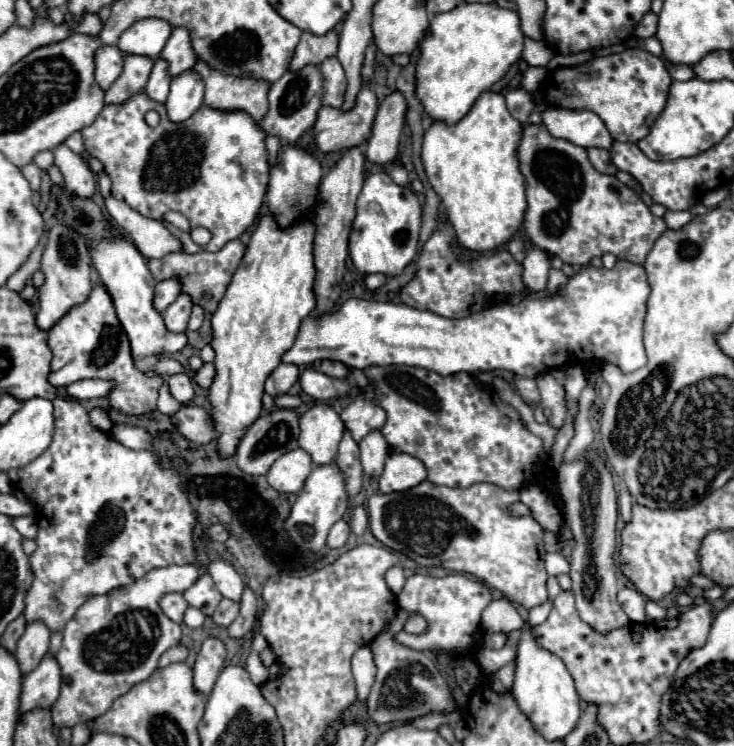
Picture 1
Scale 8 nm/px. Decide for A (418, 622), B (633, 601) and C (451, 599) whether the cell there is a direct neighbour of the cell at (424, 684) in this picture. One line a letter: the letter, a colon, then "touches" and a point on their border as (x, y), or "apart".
A: touches (407, 621)
B: apart
C: touches (408, 646)

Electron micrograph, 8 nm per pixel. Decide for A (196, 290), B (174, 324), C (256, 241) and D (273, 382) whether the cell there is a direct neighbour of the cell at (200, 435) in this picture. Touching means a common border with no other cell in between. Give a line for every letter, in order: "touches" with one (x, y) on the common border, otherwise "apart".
A: apart
B: apart
C: touches (211, 424)
D: apart

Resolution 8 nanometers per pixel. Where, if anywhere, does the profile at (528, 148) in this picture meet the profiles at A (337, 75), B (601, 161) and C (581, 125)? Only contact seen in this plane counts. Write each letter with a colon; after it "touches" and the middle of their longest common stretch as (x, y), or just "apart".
A: apart
B: touches (595, 167)
C: touches (562, 139)

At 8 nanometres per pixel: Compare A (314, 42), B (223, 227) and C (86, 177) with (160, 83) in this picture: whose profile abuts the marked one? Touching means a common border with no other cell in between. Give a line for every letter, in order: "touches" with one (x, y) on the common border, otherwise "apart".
A: apart
B: touches (151, 99)
C: apart

